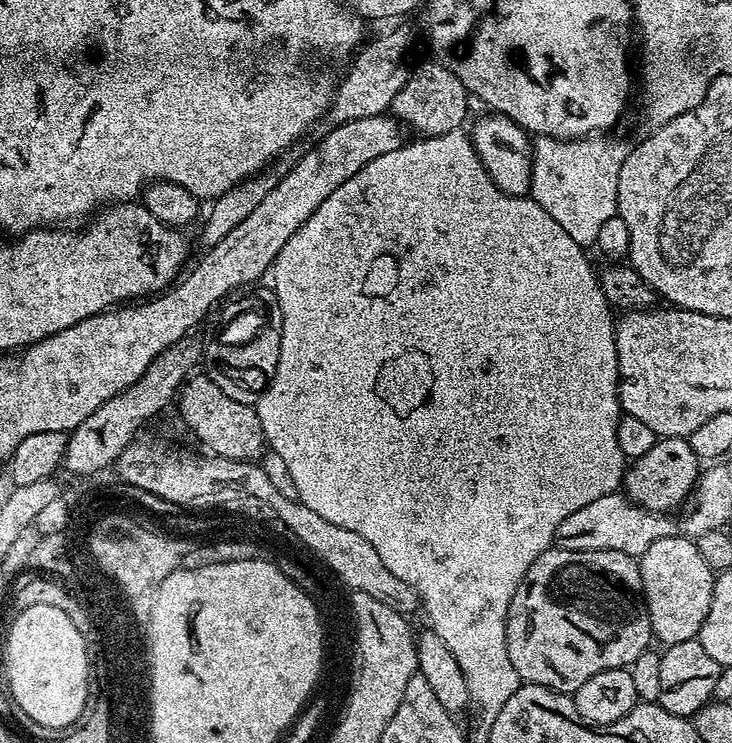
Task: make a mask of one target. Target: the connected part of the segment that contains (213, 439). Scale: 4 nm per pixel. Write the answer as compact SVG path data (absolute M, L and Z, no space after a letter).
M192 374L179 390L178 406L184 424L205 444L207 451L214 456L231 460L259 461L266 451L266 441L262 422L252 404L243 404L230 394L222 394L218 386L206 374Z

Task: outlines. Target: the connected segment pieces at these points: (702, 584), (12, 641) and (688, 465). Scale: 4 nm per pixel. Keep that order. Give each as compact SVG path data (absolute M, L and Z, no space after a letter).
M683 534L658 538L650 542L648 549L638 557L638 563L653 637L664 646L697 639L706 614L710 614L716 576L712 568L706 566L702 554L698 554L695 539Z
M30 606L30 610L22 610L11 618L8 641L4 644L4 668L8 671L6 687L14 694L18 706L22 706L22 710L26 710L34 722L53 726L74 724L90 695L90 690L84 687L90 659L87 644L78 632L78 626L74 626L74 622L70 622L70 618L66 618L66 614L62 614L62 610L57 610L55 606Z
M666 436L657 439L656 444L650 446L650 450L646 450L646 454L642 454L627 465L622 492L632 503L641 504L646 510L672 514L677 511L675 508L678 507L683 500L685 503L685 501L691 497L692 493L696 491L696 481L700 479L701 471L702 461L699 456L694 454L694 450L690 450L687 439L679 436Z

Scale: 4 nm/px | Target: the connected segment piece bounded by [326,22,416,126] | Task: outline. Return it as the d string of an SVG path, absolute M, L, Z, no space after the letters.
M408 22L397 24L400 25L382 33L377 40L369 39L353 55L346 68L348 74L345 78L343 75L337 83L336 92L332 96L332 105L327 110L326 120L329 120L327 122L329 125L350 122L354 118L383 116L391 109L395 95L402 90L402 86L406 85L409 78L408 55L411 54L412 43L416 40L416 32Z

